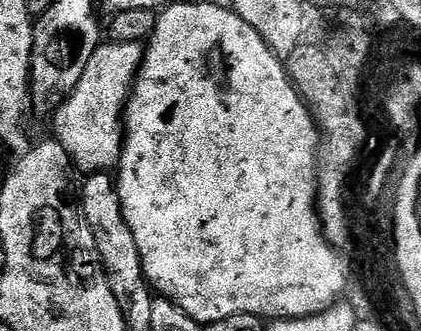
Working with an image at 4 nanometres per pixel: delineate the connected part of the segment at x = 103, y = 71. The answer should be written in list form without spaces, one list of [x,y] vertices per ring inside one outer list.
[[[104,41],[93,52],[77,88],[54,111],[53,137],[67,149],[70,165],[80,170],[80,175],[102,174],[118,167],[123,151],[123,116],[131,87],[143,63],[144,47],[140,43],[121,44]]]

